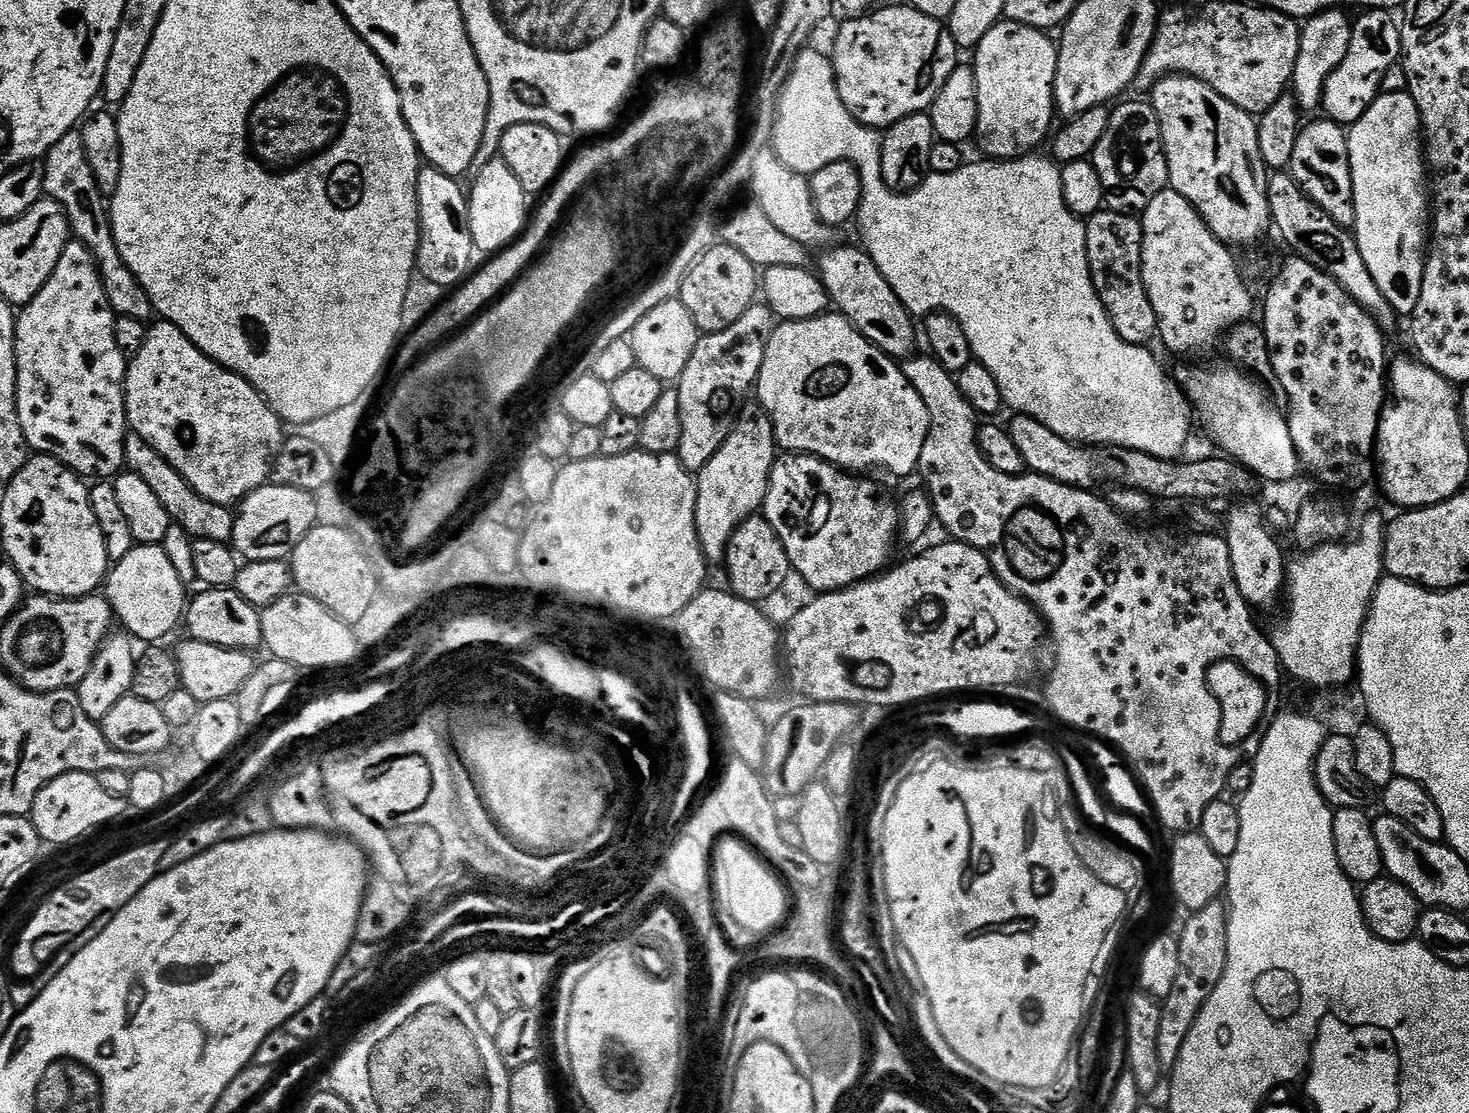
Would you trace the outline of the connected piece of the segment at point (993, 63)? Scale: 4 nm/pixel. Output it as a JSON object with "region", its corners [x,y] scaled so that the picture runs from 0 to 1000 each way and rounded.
{"region":[[[681,17],[676,23],[674,31],[668,34],[668,38],[663,44],[663,60],[664,62],[664,76],[666,77],[666,110],[663,129],[668,133],[671,141],[677,144],[690,144],[692,140],[699,140],[705,137],[708,128],[714,125],[716,115],[716,104],[719,89],[719,51],[720,43],[717,33],[711,31],[707,25],[696,23],[690,18]]]}

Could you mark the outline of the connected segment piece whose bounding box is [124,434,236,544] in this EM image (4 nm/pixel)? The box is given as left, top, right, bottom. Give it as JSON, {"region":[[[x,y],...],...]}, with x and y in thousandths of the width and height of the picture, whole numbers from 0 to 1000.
{"region":[[[90,390],[85,395],[84,415],[86,423],[94,426],[94,429],[97,429],[97,433],[99,433],[102,440],[105,440],[105,445],[108,447],[108,451],[110,451],[114,465],[131,485],[142,485],[152,489],[157,486],[161,468],[159,457],[155,453],[138,447],[138,444],[133,442],[127,433],[127,429],[124,429],[124,426],[121,426],[121,422],[118,422],[118,419],[116,419],[116,415],[108,410],[96,392]]]}

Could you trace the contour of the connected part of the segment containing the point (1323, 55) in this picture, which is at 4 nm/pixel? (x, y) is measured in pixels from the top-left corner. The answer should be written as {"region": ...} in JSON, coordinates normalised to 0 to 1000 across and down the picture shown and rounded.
{"region":[[[915,9],[898,11],[896,14],[890,15],[885,26],[885,44],[884,56],[881,59],[879,85],[882,86],[882,93],[886,102],[898,102],[901,92],[901,75],[911,59],[914,59],[914,52],[916,52],[916,45],[919,45],[921,19],[918,18],[918,12]]]}

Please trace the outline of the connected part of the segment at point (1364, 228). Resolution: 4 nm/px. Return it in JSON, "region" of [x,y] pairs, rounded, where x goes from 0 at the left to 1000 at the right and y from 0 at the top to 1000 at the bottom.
{"region":[[[954,81],[952,83],[943,82],[937,87],[937,91],[924,106],[924,110],[917,116],[918,134],[919,135],[919,153],[920,154],[920,181],[922,181],[922,192],[923,193],[923,204],[922,211],[924,217],[924,225],[927,225],[927,235],[930,235],[930,243],[933,243],[933,250],[938,253],[938,261],[941,261],[943,271],[950,280],[951,285],[961,285],[962,279],[965,275],[965,264],[968,264],[968,250],[969,249],[969,235],[971,233],[971,201],[969,205],[969,197],[973,194],[973,173],[969,170],[969,155],[971,155],[971,134],[968,125],[968,116],[967,113],[967,103],[965,95],[963,88],[958,83]]]}

